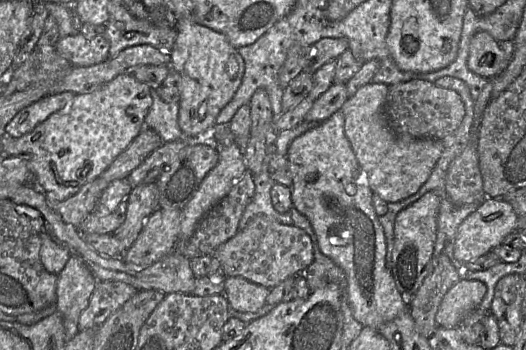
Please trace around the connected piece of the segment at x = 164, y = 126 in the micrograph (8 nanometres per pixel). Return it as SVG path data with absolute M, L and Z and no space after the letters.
M151 89L152 105L144 119L144 126L154 130L163 143L178 140L184 134L178 123L179 102L164 102L156 89Z

